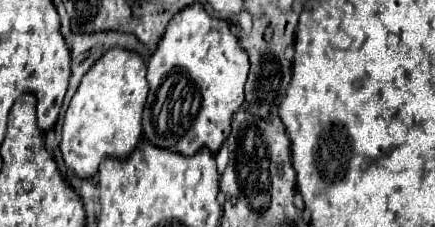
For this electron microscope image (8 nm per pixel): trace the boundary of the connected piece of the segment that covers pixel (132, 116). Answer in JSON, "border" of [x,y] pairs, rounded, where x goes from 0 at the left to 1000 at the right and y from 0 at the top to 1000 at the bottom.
{"border":[[[255,216],[237,260],[223,260],[186,348],[186,374],[149,498],[140,612],[145,709],[177,780],[209,789],[241,692],[292,700],[324,621],[324,498],[343,401],[333,330],[338,286],[320,233]]]}

